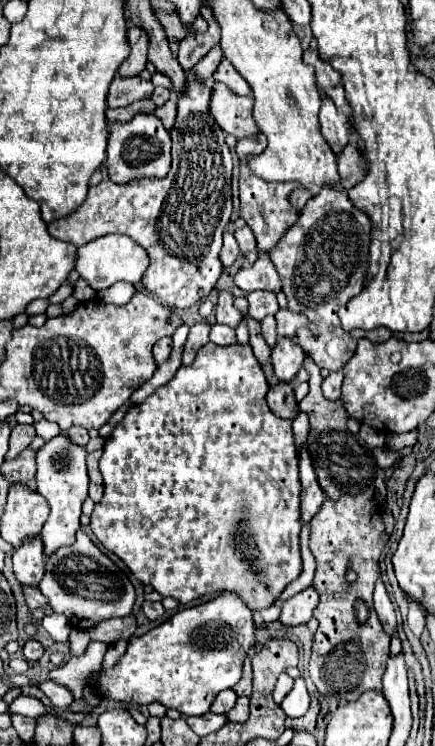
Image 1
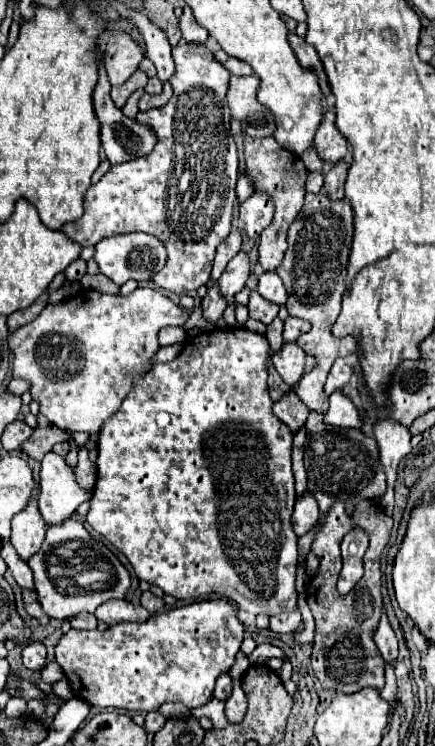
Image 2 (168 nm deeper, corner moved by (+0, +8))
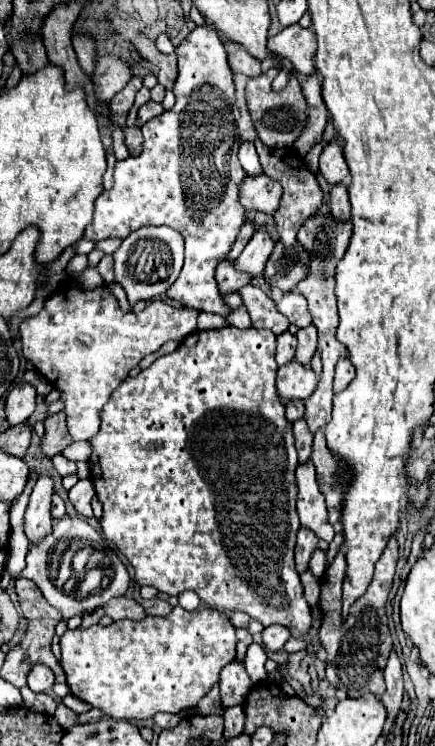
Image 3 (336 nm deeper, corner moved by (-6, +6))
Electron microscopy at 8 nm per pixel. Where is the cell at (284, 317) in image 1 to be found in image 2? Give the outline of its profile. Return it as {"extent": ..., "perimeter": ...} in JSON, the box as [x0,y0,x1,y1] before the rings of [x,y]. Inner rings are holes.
{"extent":[283,317,311,341],"perimeter":[[[287,317],[285,319],[285,329],[283,329],[283,339],[285,341],[297,341],[297,337],[305,331],[309,331],[311,323],[305,321],[305,319],[299,319],[299,317]]]}

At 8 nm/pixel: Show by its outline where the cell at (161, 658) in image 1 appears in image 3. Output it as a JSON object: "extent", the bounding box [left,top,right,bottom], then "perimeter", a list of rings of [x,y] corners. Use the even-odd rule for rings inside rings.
{"extent":[61,605,237,719],"perimeter":[[[179,605],[167,615],[167,617],[145,617],[141,621],[115,621],[111,623],[109,627],[103,627],[103,625],[91,625],[87,629],[69,629],[63,637],[61,637],[61,667],[67,675],[67,685],[71,689],[71,693],[105,711],[109,717],[113,719],[149,719],[153,717],[155,713],[159,711],[165,711],[165,713],[181,713],[183,709],[193,709],[197,707],[197,703],[201,701],[201,697],[211,689],[211,685],[215,685],[219,681],[219,673],[221,669],[235,659],[235,643],[237,643],[237,637],[235,637],[235,627],[229,623],[229,619],[223,615],[223,613],[217,613],[215,609],[203,609],[203,611],[185,611],[181,609]]]}

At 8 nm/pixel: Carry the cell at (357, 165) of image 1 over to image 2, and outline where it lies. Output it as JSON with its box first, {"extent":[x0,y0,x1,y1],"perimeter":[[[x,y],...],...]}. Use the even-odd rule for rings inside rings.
{"extent":[323,161,349,199],"perimeter":[[[339,161],[335,163],[327,173],[325,173],[325,185],[323,189],[327,191],[327,195],[331,195],[331,199],[341,199],[343,197],[343,185],[347,179],[347,171],[349,171],[349,161]]]}

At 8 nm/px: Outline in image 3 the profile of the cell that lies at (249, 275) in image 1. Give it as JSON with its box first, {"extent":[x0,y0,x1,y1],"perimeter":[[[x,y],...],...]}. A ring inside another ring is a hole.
{"extent":[277,291,311,329],"perimeter":[[[295,291],[285,293],[283,299],[277,303],[277,309],[289,319],[289,323],[297,325],[299,329],[311,325],[311,315],[307,311],[307,299]]]}

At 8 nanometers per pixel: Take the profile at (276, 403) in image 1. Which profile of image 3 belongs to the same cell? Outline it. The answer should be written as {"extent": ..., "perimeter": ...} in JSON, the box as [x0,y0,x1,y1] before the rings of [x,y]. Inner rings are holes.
{"extent":[293,421,313,463],"perimeter":[[[295,421],[293,425],[293,435],[295,435],[295,447],[299,453],[299,463],[309,463],[311,459],[311,443],[313,443],[313,435],[307,429],[305,421]]]}

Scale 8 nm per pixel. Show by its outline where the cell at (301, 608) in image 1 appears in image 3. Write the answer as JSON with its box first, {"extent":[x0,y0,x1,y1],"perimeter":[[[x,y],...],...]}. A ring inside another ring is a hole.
{"extent":[263,625,291,651],"perimeter":[[[281,625],[265,627],[265,629],[263,629],[263,647],[265,647],[267,651],[279,651],[279,649],[287,643],[289,637],[291,637],[291,635],[289,635],[287,629],[283,629]]]}

